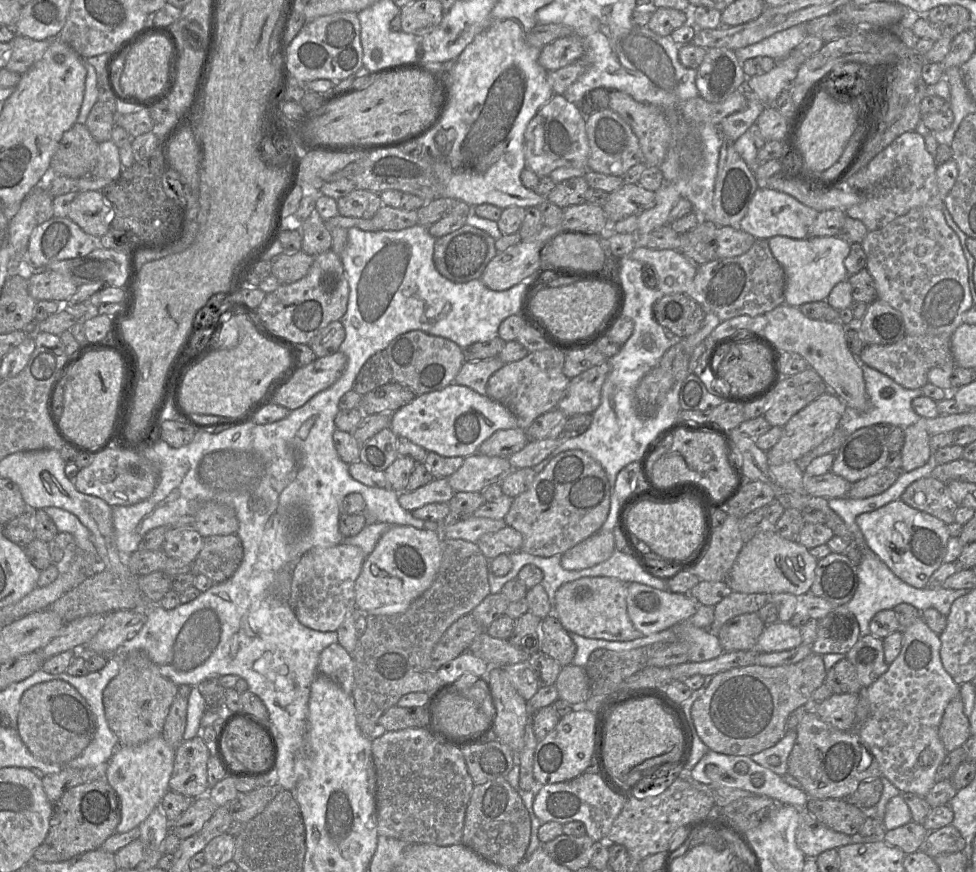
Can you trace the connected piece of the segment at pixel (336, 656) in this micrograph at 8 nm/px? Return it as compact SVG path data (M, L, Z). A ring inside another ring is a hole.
M333 643L322 650L319 657L318 674L337 683L347 694L352 693L354 685L354 663L339 643Z

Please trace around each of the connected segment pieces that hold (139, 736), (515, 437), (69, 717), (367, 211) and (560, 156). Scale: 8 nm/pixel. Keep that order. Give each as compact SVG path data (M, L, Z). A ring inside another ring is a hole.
M143 650L123 655L119 673L102 694L105 718L119 746L135 746L161 734L165 719L178 691L178 685L162 675Z
M523 429L498 430L486 439L478 448L478 453L485 456L509 458L519 452L528 443Z
M49 681L27 689L20 700L17 731L28 750L50 764L65 764L78 757L93 740L95 716L82 695L65 681Z
M357 188L337 199L338 214L344 217L372 219L381 206L379 193Z
M554 94L531 119L524 133L524 156L526 168L532 170L539 178L548 176L557 168L567 167L588 169L590 148L585 127L586 117L581 113L577 104L566 99L563 94Z

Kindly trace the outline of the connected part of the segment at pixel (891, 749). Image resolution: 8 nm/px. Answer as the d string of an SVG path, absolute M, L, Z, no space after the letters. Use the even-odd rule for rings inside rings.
M922 617L900 630L903 631L901 651L887 671L866 688L870 713L865 722L856 727L856 732L869 746L885 778L903 792L925 797L935 784L935 775L942 763L934 752L940 744L939 726L948 704L960 695L960 685L944 669L939 635L928 627Z

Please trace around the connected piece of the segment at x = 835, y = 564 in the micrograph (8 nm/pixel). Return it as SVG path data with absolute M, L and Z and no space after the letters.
M831 552L817 561L810 593L827 600L834 607L847 604L858 585L856 566L845 555Z

